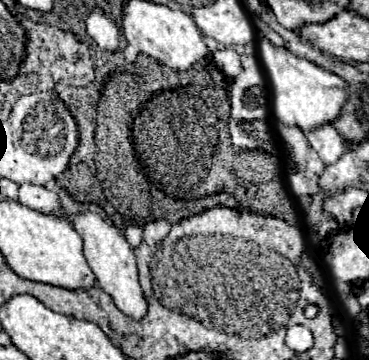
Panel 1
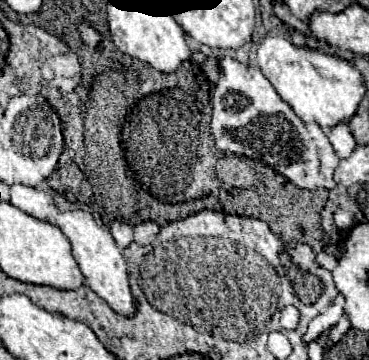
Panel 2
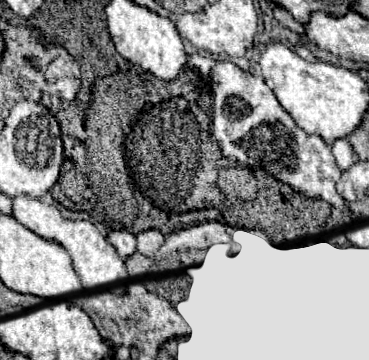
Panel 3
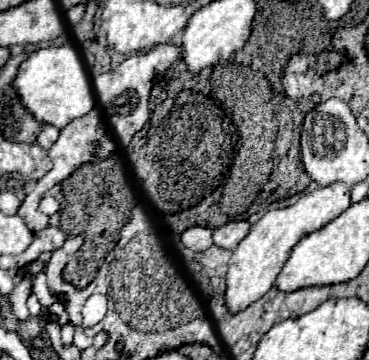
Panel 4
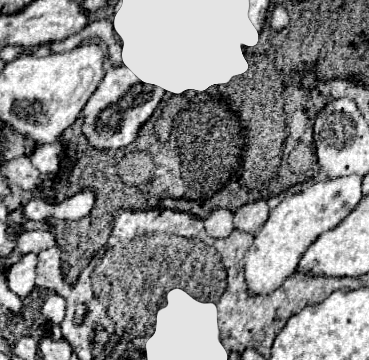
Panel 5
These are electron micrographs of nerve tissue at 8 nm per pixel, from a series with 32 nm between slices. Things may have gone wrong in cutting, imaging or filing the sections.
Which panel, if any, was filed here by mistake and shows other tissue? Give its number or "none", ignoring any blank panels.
none

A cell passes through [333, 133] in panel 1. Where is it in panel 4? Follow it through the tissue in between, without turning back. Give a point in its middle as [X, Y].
[48, 134]

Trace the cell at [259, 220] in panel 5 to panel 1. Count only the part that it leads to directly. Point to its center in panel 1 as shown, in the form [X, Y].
[134, 232]

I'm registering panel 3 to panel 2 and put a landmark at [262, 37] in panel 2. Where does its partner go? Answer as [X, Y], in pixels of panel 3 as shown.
[264, 44]

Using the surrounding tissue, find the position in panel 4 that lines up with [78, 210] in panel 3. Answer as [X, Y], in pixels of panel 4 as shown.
[281, 202]

